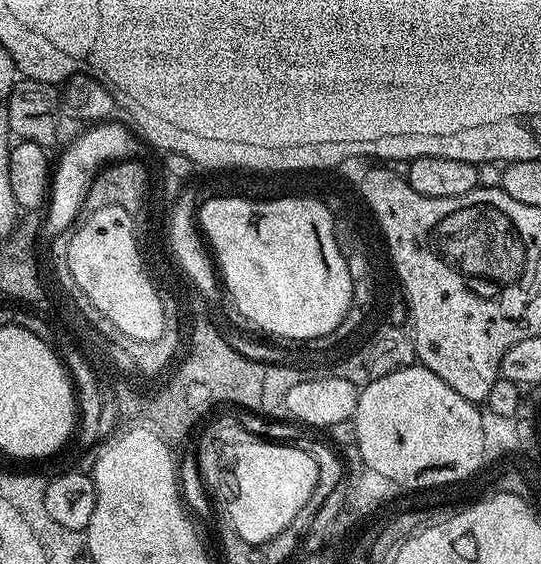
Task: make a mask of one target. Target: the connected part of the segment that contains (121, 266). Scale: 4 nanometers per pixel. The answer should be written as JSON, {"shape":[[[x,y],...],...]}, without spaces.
{"shape":[[[97,208],[74,227],[66,259],[81,291],[125,336],[157,341],[165,328],[166,316],[162,314],[162,302],[155,302],[155,294],[151,294],[151,286],[147,286],[147,278],[139,270],[131,236],[133,227],[125,208]]]}

